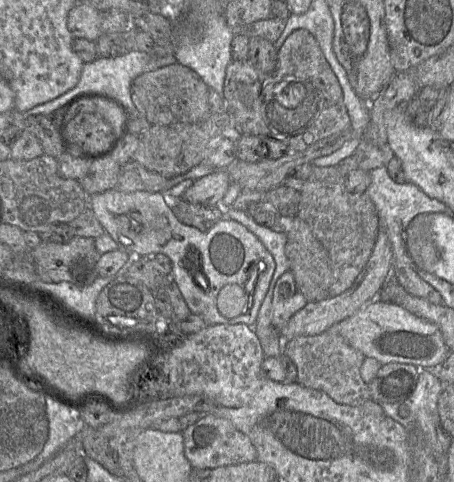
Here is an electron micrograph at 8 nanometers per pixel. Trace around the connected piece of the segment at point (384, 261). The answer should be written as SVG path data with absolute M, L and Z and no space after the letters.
M379 221L379 230L373 252L369 257L369 260L366 263L365 267L355 279L352 286L339 295L328 296L327 298L320 301L307 302L307 304L302 309L297 311L289 319L287 324L279 331L283 342L289 341L292 338L298 336L312 336L320 334L329 329L334 324L337 324L343 319L355 314L368 302L377 298L377 295L382 285L384 284L386 279L392 274L392 269L392 246L386 230L380 227Z

